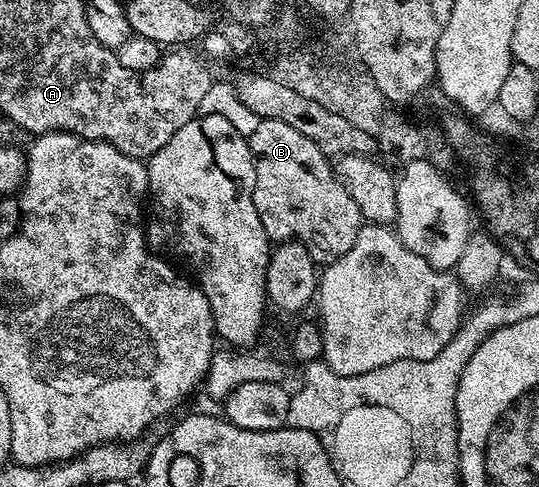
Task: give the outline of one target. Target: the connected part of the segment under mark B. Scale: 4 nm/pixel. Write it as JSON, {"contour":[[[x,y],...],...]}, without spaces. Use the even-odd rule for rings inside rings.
{"contour":[[[261,119],[258,127],[254,127],[247,139],[254,167],[252,198],[269,242],[299,241],[312,250],[313,258],[324,257],[325,262],[337,261],[342,255],[346,255],[346,251],[350,251],[350,247],[354,245],[354,239],[358,239],[362,218],[358,203],[354,203],[350,191],[336,176],[328,154],[322,152],[314,143],[310,143],[306,135],[294,131],[294,127],[287,123],[278,123],[278,119]]]}

